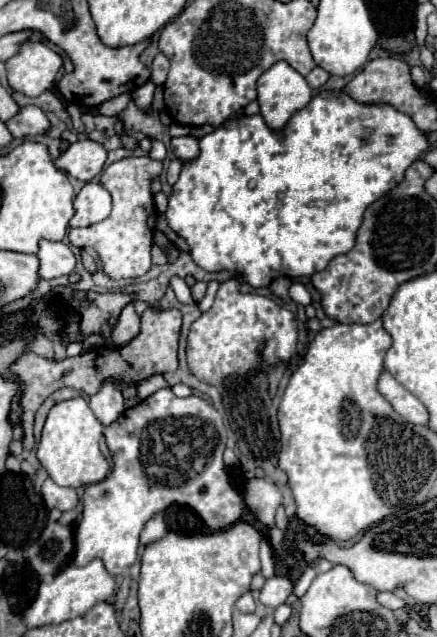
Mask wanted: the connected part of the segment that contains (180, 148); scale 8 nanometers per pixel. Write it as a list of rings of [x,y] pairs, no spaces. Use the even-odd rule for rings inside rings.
[[[176,137],[176,139],[172,139],[172,151],[182,163],[194,161],[200,155],[200,147],[198,147],[198,141],[194,137]]]

